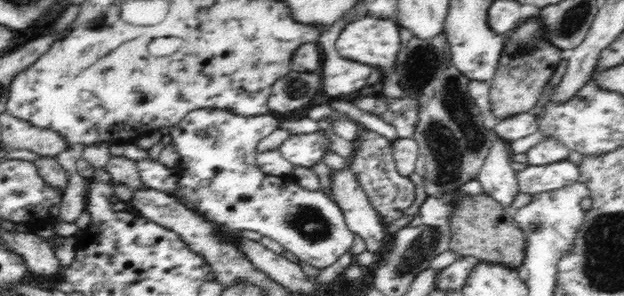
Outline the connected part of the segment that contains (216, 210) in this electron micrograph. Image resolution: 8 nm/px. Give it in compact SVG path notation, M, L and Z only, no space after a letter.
M198 108L188 112L180 122L170 127L170 135L179 154L178 188L188 201L198 208L206 220L230 229L248 229L269 236L279 242L285 250L298 256L316 269L332 267L334 262L352 248L354 232L346 224L342 209L322 191L310 191L297 185L292 175L272 176L264 174L256 162L256 146L278 128L274 114L240 116L218 108Z

